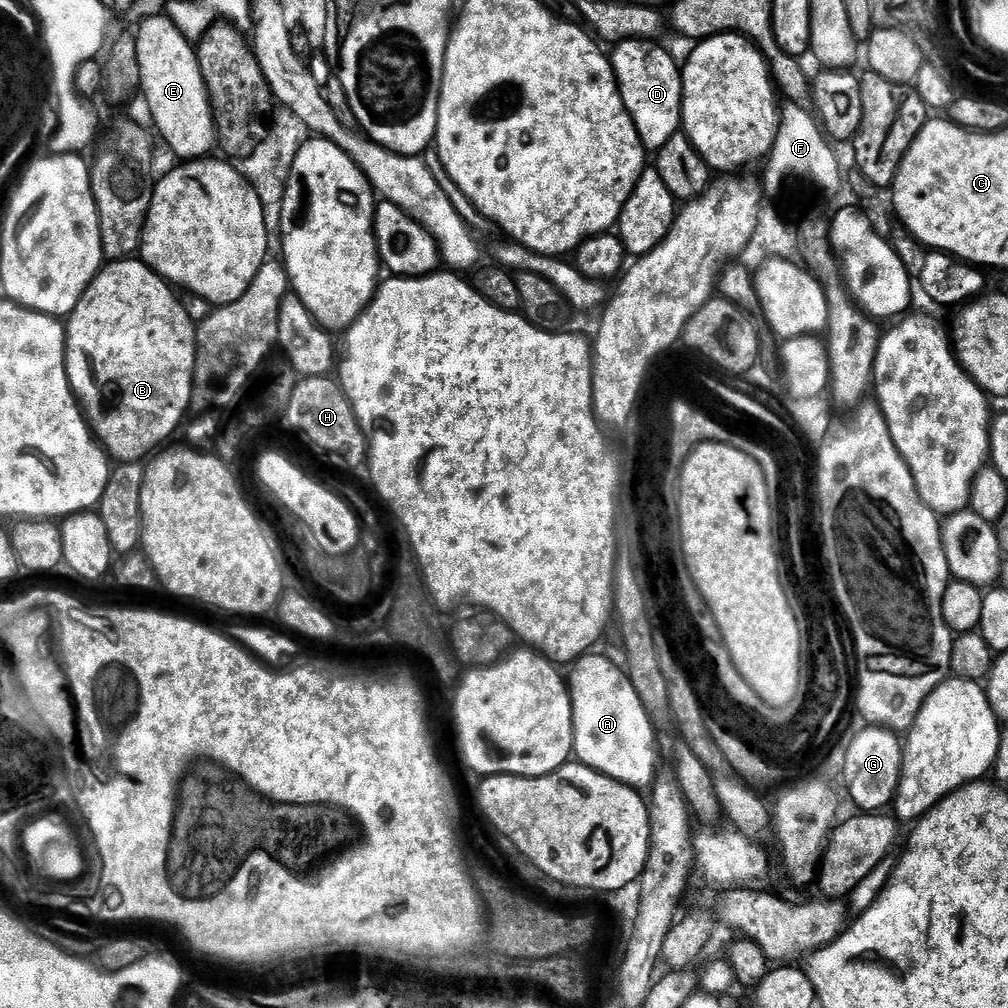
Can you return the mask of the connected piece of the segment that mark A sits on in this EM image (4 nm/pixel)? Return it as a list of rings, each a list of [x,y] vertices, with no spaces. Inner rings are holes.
[[[584,655],[580,658],[584,662],[584,692],[572,692],[572,700],[580,700],[580,708],[584,708],[584,736],[580,736],[580,750],[575,753],[575,759],[592,768],[603,776],[611,776],[622,784],[628,784],[631,788],[645,790],[652,784],[656,776],[656,729],[649,711],[644,708],[639,692],[631,684],[631,678],[627,671],[612,659],[609,664],[604,664],[604,656],[601,660],[587,660]]]

